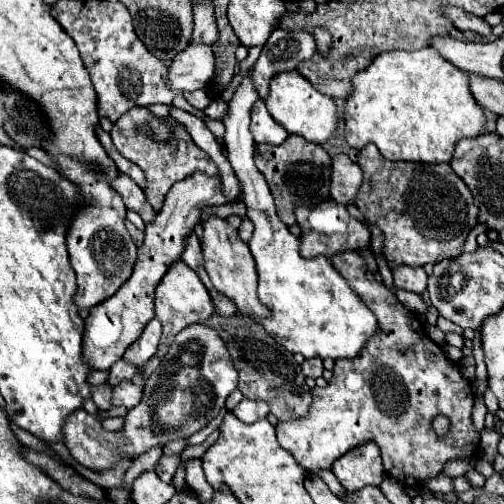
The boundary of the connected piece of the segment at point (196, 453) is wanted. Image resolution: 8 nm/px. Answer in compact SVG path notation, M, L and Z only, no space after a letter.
M215 430L203 443L187 447L181 455L181 461L186 462L194 457L202 458L207 449L216 442L219 434L219 430Z

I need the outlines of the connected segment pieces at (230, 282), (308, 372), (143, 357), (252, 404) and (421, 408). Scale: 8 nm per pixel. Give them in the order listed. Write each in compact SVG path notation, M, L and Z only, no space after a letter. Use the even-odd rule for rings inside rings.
M208 217L204 221L204 239L202 239L202 251L204 251L204 267L212 279L212 285L224 293L228 299L234 301L236 309L250 319L264 319L270 317L272 311L258 301L258 273L254 257L246 243L240 241L238 233L228 225L226 219L220 217Z
M306 359L302 363L302 373L310 379L318 379L322 373L324 373L324 365L322 365L322 359Z
M154 317L148 325L146 325L146 329L144 329L144 333L140 335L140 339L138 341L134 341L132 345L130 345L130 349L124 353L124 357L130 361L130 363L134 363L134 365L144 365L150 357L154 357L154 353L156 353L156 349L158 349L158 343L160 343L160 321Z
M242 399L242 401L234 407L232 413L234 413L240 421L244 421L244 423L254 423L254 421L258 421L258 419L264 419L264 417L270 413L270 409L268 409L268 405L266 405L264 401Z
M356 251L338 253L332 257L334 267L344 275L348 285L364 299L364 303L370 307L372 313L376 313L380 323L380 333L372 337L362 353L354 359L336 359L334 377L330 379L328 387L324 389L312 389L312 409L306 417L298 421L286 421L276 425L278 443L294 455L298 465L318 475L320 471L326 471L332 467L332 463L348 453L352 447L358 447L362 443L374 441L382 451L384 469L388 475L396 477L406 487L416 487L424 479L436 477L446 461L458 459L458 457L476 457L478 453L478 433L472 425L472 405L474 405L474 391L466 377L462 377L456 363L446 359L442 349L424 333L424 325L416 313L412 313L408 307L404 307L396 295L380 285L374 277L374 273L368 271L366 261ZM436 415L446 415L450 419L450 433L446 439L438 439L430 427L430 421Z

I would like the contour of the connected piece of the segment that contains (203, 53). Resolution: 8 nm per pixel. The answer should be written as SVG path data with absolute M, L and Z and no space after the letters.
M188 45L170 65L170 89L196 91L204 89L214 75L216 57L210 45Z

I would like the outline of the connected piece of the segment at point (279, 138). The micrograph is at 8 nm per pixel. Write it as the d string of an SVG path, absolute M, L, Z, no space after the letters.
M258 99L256 105L252 105L250 133L256 143L270 143L270 145L280 145L288 137L288 131L282 125L278 125L268 113L264 99Z

